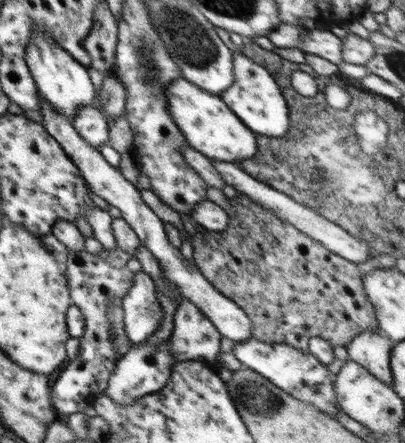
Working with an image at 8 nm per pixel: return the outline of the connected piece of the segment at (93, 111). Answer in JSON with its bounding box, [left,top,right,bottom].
[72,107,110,150]

